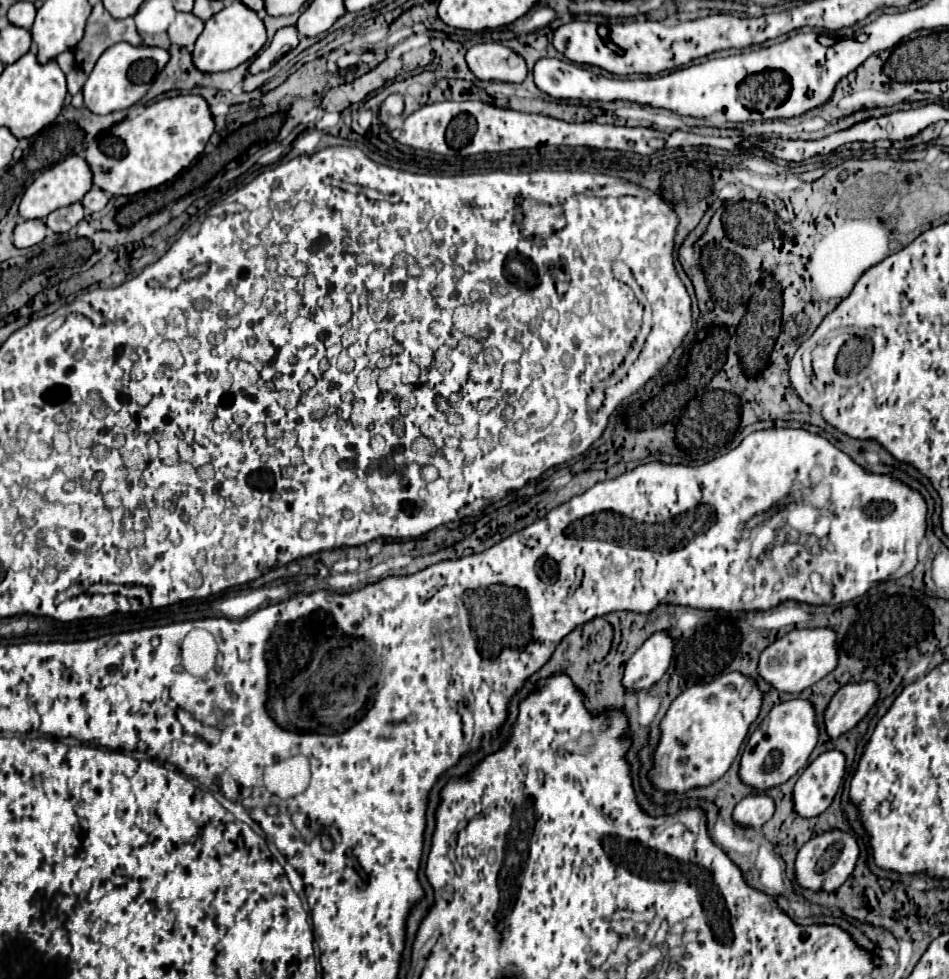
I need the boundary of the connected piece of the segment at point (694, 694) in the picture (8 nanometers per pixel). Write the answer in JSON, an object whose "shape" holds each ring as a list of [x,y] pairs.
{"shape":[[[726,674],[712,684],[684,690],[668,708],[660,722],[660,740],[652,754],[654,766],[648,778],[654,788],[674,794],[686,794],[692,788],[710,786],[720,780],[748,734],[750,724],[758,718],[762,692],[752,678]]]}

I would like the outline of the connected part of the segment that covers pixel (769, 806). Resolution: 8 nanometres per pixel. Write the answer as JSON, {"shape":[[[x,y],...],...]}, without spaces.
{"shape":[[[750,794],[740,800],[732,812],[734,822],[740,828],[760,830],[764,822],[768,822],[774,814],[774,800],[766,794]]]}

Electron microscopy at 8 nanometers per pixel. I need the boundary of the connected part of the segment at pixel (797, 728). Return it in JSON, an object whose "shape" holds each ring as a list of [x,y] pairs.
{"shape":[[[802,698],[782,702],[768,712],[768,716],[748,738],[748,744],[740,758],[738,776],[742,784],[758,792],[772,790],[784,784],[790,776],[794,776],[800,768],[808,764],[808,756],[812,754],[816,742],[818,742],[818,726],[814,718],[814,706]]]}

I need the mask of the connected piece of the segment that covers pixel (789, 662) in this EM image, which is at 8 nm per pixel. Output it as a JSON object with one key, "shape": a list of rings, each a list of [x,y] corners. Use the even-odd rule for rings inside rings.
{"shape":[[[830,628],[816,630],[792,630],[774,644],[770,644],[758,660],[758,674],[776,690],[798,694],[804,688],[812,686],[826,674],[836,668],[838,650],[836,650],[836,634]]]}

